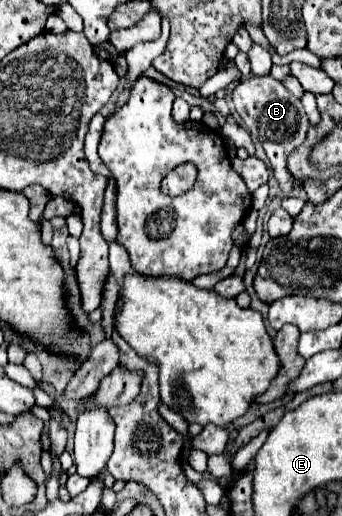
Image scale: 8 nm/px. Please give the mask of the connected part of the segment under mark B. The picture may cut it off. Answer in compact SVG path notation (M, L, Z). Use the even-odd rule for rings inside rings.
M250 76L236 84L232 90L232 100L236 106L236 112L240 114L246 130L256 136L270 160L270 168L274 172L274 178L280 184L280 190L284 196L288 196L294 190L294 176L288 170L288 154L298 148L306 132L310 128L308 116L304 112L304 106L298 98L294 98L280 80L274 80L272 76Z

